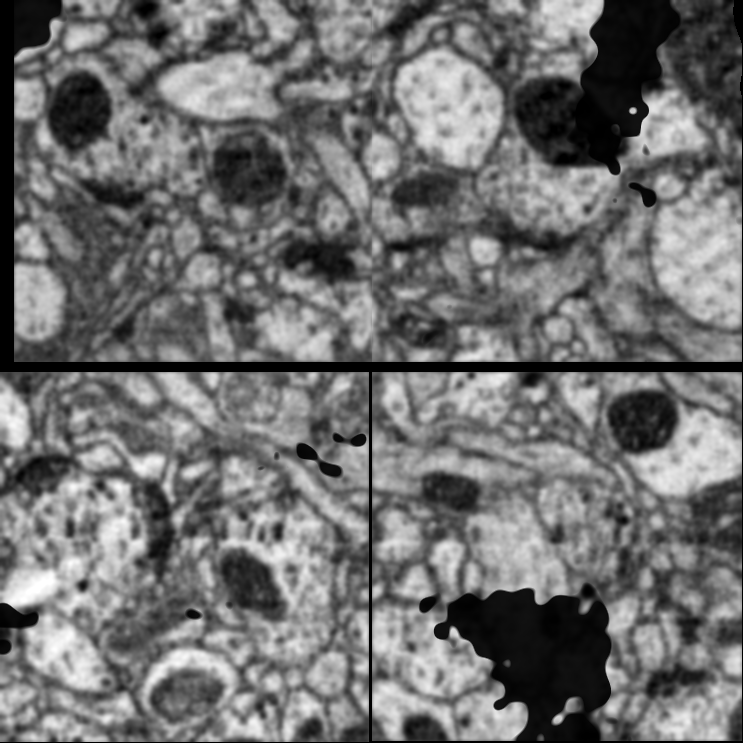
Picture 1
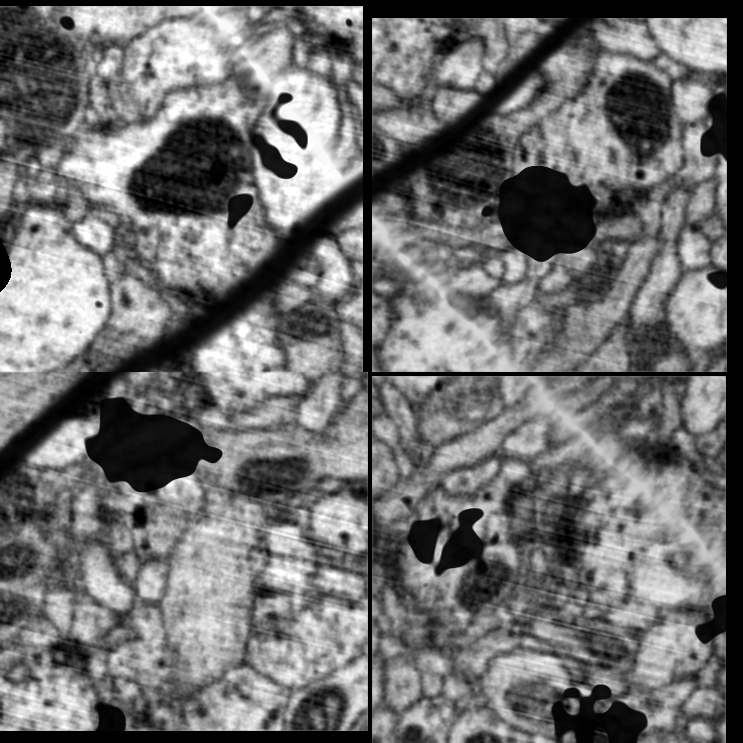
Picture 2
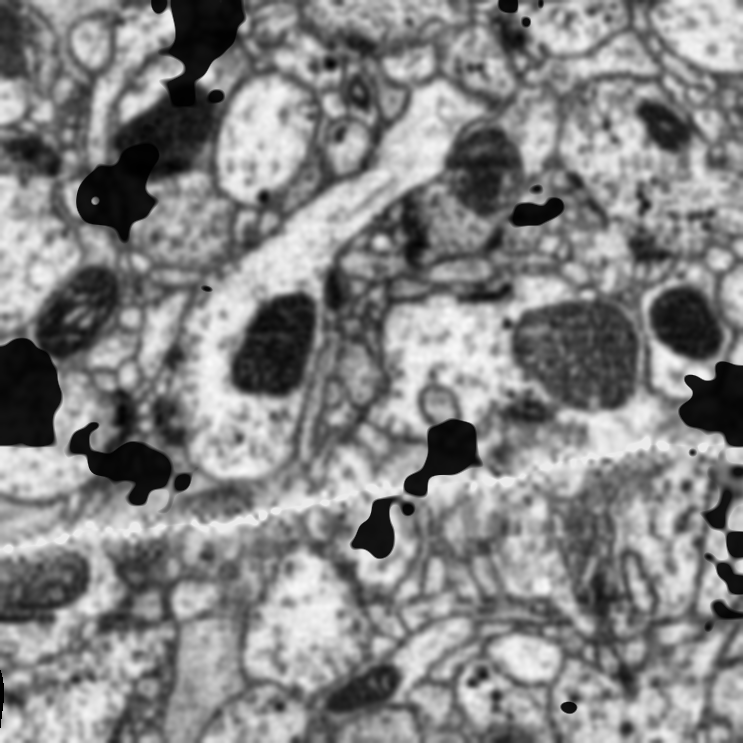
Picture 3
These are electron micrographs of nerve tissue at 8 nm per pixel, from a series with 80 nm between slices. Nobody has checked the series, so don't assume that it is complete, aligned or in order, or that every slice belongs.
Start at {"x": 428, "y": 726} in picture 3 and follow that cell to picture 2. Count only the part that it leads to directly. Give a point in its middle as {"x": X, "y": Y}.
{"x": 404, "y": 689}

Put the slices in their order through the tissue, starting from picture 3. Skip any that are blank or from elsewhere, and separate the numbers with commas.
3, 2, 1

